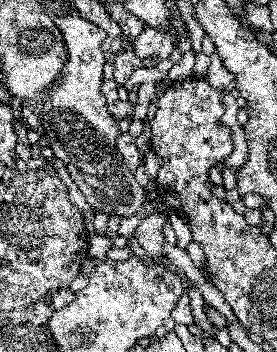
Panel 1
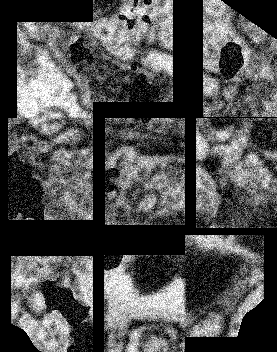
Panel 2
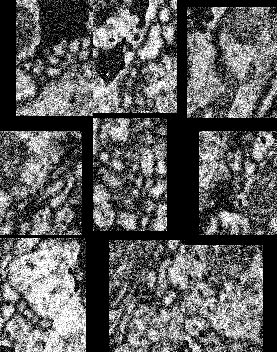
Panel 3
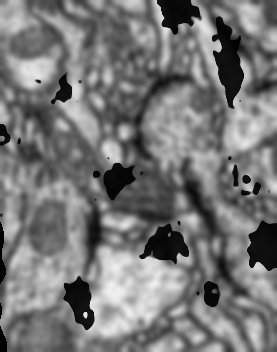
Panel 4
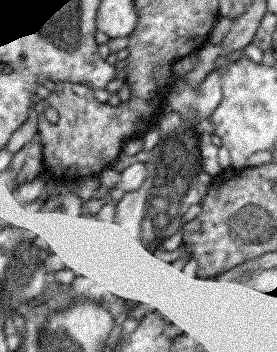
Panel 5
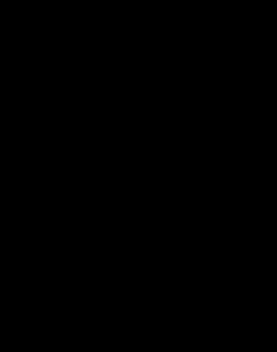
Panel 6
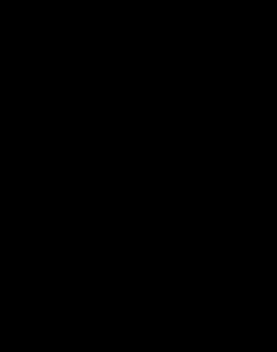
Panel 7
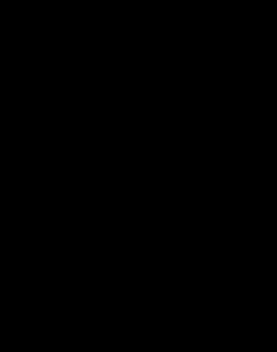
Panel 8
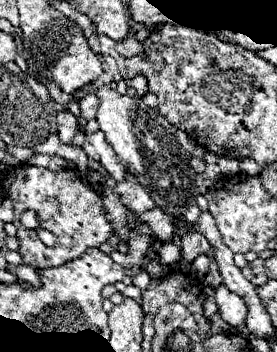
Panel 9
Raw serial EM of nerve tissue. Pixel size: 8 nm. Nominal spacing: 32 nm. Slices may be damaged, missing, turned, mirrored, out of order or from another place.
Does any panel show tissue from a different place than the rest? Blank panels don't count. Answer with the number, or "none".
2

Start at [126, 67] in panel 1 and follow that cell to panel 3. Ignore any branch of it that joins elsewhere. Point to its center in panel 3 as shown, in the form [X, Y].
[146, 157]

